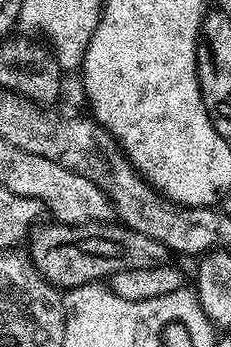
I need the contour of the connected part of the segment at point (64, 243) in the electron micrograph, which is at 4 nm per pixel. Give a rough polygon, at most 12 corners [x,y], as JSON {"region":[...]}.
{"region":[[118,221],[32,230],[31,262],[60,289],[169,263]]}

